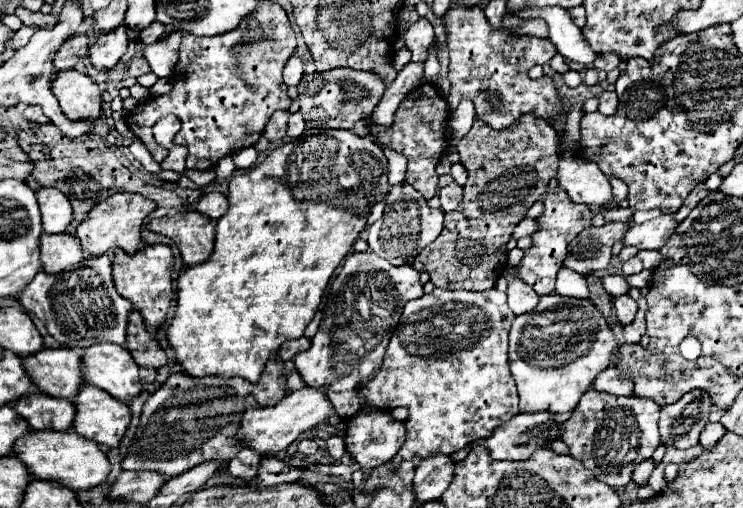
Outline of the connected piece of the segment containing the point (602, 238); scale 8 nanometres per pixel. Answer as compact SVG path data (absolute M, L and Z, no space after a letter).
M608 222L600 228L592 226L580 232L576 240L568 246L568 256L564 260L566 268L572 268L578 274L588 274L594 270L604 270L610 264L610 250L616 240L626 234L628 226L622 222Z

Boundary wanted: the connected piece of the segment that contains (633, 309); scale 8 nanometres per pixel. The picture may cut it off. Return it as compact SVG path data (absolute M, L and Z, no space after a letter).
M628 294L614 298L614 308L616 308L616 316L618 316L622 326L630 324L638 312L638 304Z

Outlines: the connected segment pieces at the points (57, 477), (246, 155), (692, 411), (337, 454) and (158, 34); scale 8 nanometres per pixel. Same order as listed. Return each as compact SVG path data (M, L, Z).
M74 430L68 432L28 432L24 440L16 442L14 454L26 464L28 472L38 480L60 482L70 490L90 490L108 478L110 462L96 442L80 436Z
M250 146L250 148L242 148L240 152L236 152L236 154L232 156L236 168L252 168L254 162L256 162L256 158L258 158L258 152L256 152L252 146Z
M688 392L674 404L668 404L660 412L660 440L664 446L692 448L698 444L702 428L708 424L712 400L706 392Z
M330 436L328 440L326 440L326 444L328 444L328 452L330 452L330 456L334 458L334 460L340 460L342 456L344 456L344 440L340 438L340 436Z
M152 22L148 28L144 28L144 30L140 32L140 38L138 38L138 40L140 40L142 44L154 44L156 40L162 38L164 30L166 30L164 24L160 24L160 22Z

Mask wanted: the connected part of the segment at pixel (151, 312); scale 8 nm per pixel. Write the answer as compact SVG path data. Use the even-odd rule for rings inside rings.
M164 244L144 246L132 256L128 256L124 250L114 250L114 262L112 262L114 286L118 294L130 300L132 306L142 314L146 326L158 328L166 320L170 302L174 298L170 268L172 268L172 250L170 246L164 246Z

